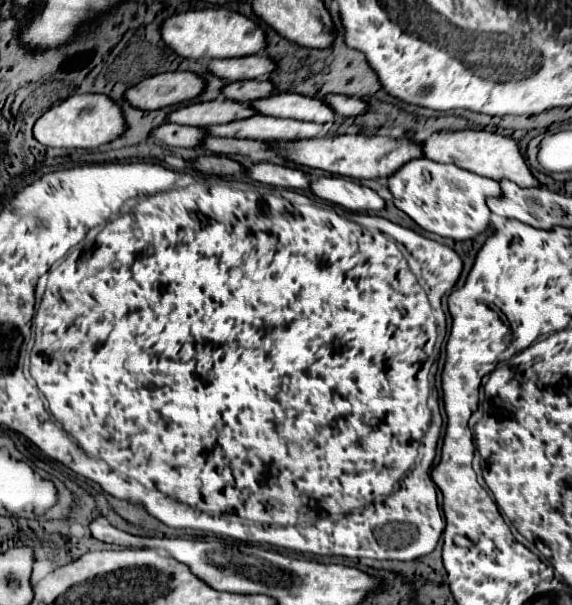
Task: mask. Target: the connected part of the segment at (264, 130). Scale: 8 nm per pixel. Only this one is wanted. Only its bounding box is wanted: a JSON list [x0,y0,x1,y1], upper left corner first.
[204,114,322,140]

